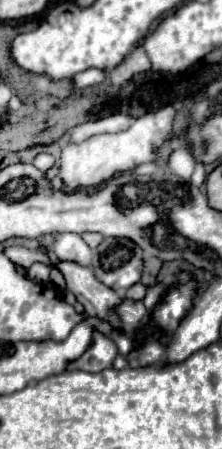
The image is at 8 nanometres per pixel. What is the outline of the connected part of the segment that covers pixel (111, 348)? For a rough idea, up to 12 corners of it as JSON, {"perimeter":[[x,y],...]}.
{"perimeter":[[92,332],[86,352],[66,370],[100,372],[112,368],[118,348],[108,334]]}

